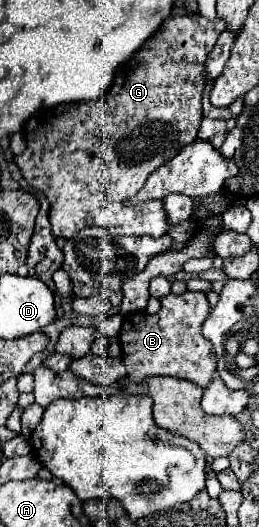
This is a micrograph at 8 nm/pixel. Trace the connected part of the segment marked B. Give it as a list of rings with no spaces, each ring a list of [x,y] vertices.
[[[203,292],[167,294],[163,296],[161,310],[155,316],[145,312],[125,316],[119,344],[123,350],[123,364],[127,366],[127,378],[143,382],[149,376],[173,376],[205,388],[215,378],[217,368],[211,344],[207,344],[201,334],[201,324],[207,316],[209,302]]]

